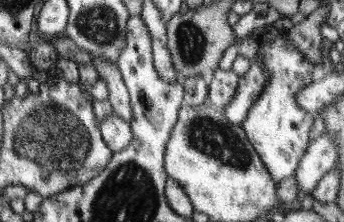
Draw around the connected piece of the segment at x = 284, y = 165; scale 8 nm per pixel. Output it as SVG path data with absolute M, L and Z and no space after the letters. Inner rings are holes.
M269 28L256 35L259 39L258 53L251 62L262 64L264 72L270 77L241 128L258 158L261 158L263 166L279 182L282 178L295 175L299 161L310 146L309 132L315 117L295 102L295 95L312 82L314 64L291 41L283 37L273 37L273 40L267 41L264 35L271 30L273 29Z

